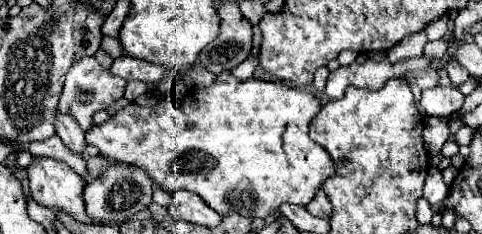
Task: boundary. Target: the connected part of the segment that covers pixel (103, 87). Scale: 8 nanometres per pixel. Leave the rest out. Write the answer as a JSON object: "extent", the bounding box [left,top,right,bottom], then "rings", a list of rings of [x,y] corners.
{"extent":[59,56,125,132],"rings":[[[85,56],[83,60],[71,64],[65,76],[65,84],[59,100],[59,112],[67,112],[67,116],[75,116],[83,132],[89,132],[89,128],[93,126],[93,114],[99,110],[107,110],[113,102],[117,102],[123,96],[123,92],[125,92],[123,78],[113,76],[109,70],[99,66],[99,62],[93,56]]]}

